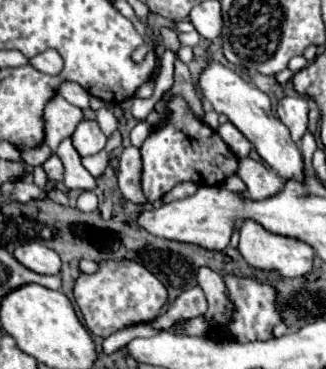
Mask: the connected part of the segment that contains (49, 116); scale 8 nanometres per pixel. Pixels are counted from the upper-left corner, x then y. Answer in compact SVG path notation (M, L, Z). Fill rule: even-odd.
M59 93L49 99L43 109L43 125L45 125L45 143L55 149L63 139L73 135L77 121L81 121L83 113L79 107L67 103Z

